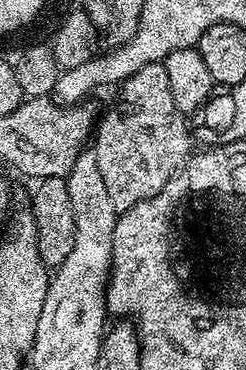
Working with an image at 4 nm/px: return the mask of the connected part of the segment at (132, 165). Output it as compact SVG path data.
M165 64L140 67L138 73L132 74L125 82L124 87L126 90L122 93L122 106L112 110L103 121L101 118L97 122L98 142L92 146L94 158L98 160L100 167L100 175L104 179L104 187L108 187L108 195L120 211L131 209L144 199L153 199L192 156L192 129L176 103Z

